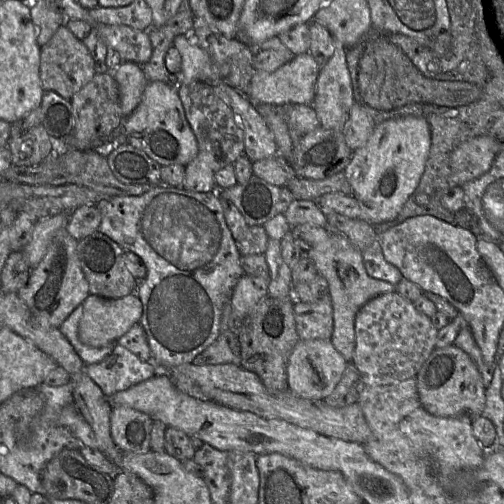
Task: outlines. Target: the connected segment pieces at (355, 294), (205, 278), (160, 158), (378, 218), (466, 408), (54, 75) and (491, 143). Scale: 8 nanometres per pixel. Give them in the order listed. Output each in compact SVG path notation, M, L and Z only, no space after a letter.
M330 230L330 236L325 241L306 252L317 269L317 273L325 277L328 284L328 292L331 297L333 307L333 331L331 341L334 347L340 352L346 361L350 362L355 349L355 316L358 310L370 299L375 296L396 291L396 286L384 281L370 277L364 266L363 254L360 249L355 247L349 239L336 230Z
M158 185L140 195L110 197L99 201L96 206L101 214L98 231L124 250L138 255L147 268L146 277L139 281L137 287L137 295L143 305L140 324L135 324L117 343L143 361L152 358L159 370L192 363L220 335L224 306L245 274L238 243L226 223L217 192L192 192L183 187Z
M162 81L147 83L138 106L130 115L123 117L122 129L127 143L144 151L161 166L186 166L198 154L197 139L186 118L177 86Z
M403 116L375 126L366 144L354 151L343 171L352 195L360 202L358 219L371 225L395 219L419 184L430 147L430 126L424 118Z
M451 344L435 348L416 374L417 392L427 412L440 417L478 416L485 407L485 386L470 356Z
M65 25L41 47L39 76L44 92L55 92L70 100L95 74L94 60L88 49Z
M483 135L458 145L450 156L450 187L459 186L485 174L501 148L501 142Z

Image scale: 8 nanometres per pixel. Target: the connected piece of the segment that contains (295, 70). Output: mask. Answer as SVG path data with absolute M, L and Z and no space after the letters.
M310 52L298 54L273 72L255 71L246 87L245 95L253 103L311 104L315 96L319 71L320 67Z

